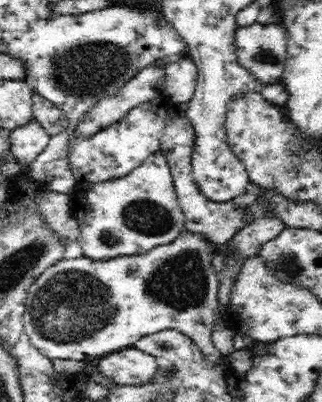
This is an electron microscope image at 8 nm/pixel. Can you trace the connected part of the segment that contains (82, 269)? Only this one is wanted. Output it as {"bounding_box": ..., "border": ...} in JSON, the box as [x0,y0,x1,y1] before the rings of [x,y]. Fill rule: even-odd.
{"bounding_box":[21,232,224,363],"border":[[[186,232],[180,235],[174,242],[168,244],[161,244],[152,250],[141,255],[122,255],[113,259],[105,261],[92,260],[91,258],[82,255],[79,258],[60,259],[56,264],[50,265],[42,274],[34,281],[29,290],[29,296],[25,305],[25,314],[22,315],[21,322],[23,324],[24,332],[30,339],[30,344],[37,348],[37,350],[47,358],[50,359],[71,359],[75,361],[83,361],[87,363],[95,363],[97,360],[106,358],[114,353],[118,353],[127,348],[134,346],[137,340],[144,338],[144,336],[155,334],[156,332],[176,328],[181,332],[186,333],[194,342],[204,348],[204,355],[218,363],[224,358],[215,350],[211,335],[215,328],[215,319],[213,316],[213,309],[215,308],[216,298],[219,296],[218,275],[211,265],[210,253],[206,249],[206,242],[208,240],[202,236]]]}

